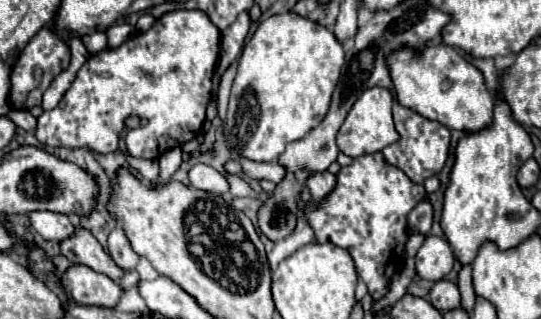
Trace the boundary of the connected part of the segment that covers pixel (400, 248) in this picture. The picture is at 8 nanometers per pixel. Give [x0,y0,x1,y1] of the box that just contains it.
[304,153,424,301]

